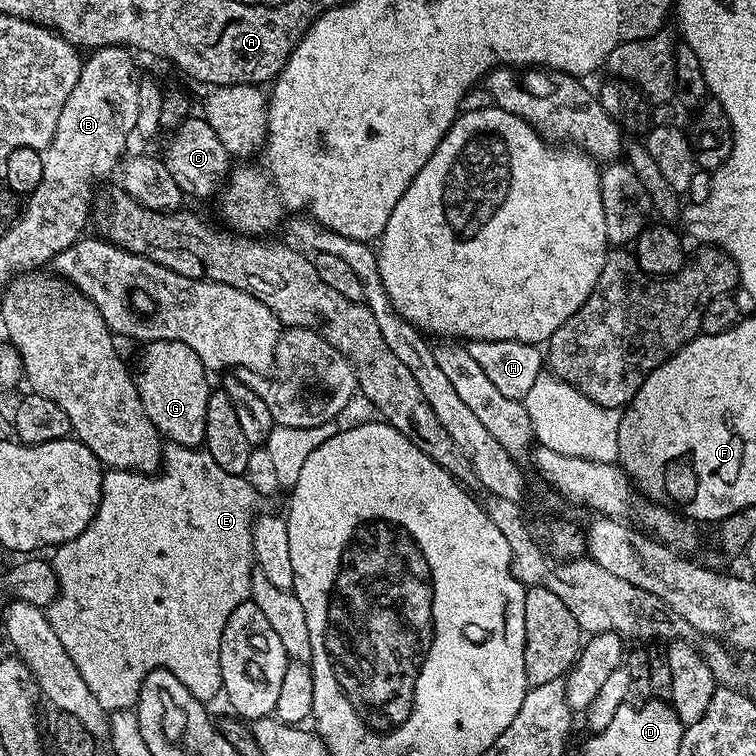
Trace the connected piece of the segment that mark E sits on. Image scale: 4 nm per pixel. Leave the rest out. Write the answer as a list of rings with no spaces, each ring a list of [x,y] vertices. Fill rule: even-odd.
[[[165,443],[163,445],[162,467],[155,474],[144,472],[108,470],[104,473],[102,482],[102,498],[90,526],[78,534],[70,542],[59,545],[51,553],[50,563],[56,572],[57,594],[46,608],[50,626],[54,626],[54,634],[66,646],[66,654],[70,654],[71,661],[82,674],[82,682],[90,686],[90,694],[98,698],[98,706],[111,714],[135,709],[139,698],[143,680],[156,668],[164,668],[182,682],[194,698],[203,702],[210,702],[217,695],[221,695],[222,666],[220,665],[220,647],[222,646],[222,630],[226,630],[226,622],[230,622],[230,614],[238,610],[252,595],[252,574],[254,571],[254,557],[252,555],[252,522],[257,511],[256,500],[258,494],[250,486],[250,482],[243,476],[226,474],[214,458],[210,458],[207,450],[197,448],[183,448],[180,445]]]

